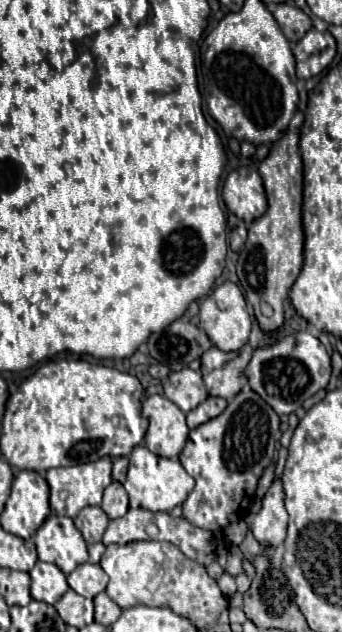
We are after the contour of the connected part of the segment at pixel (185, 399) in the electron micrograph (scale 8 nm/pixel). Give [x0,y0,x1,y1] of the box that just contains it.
[162,368,208,412]

